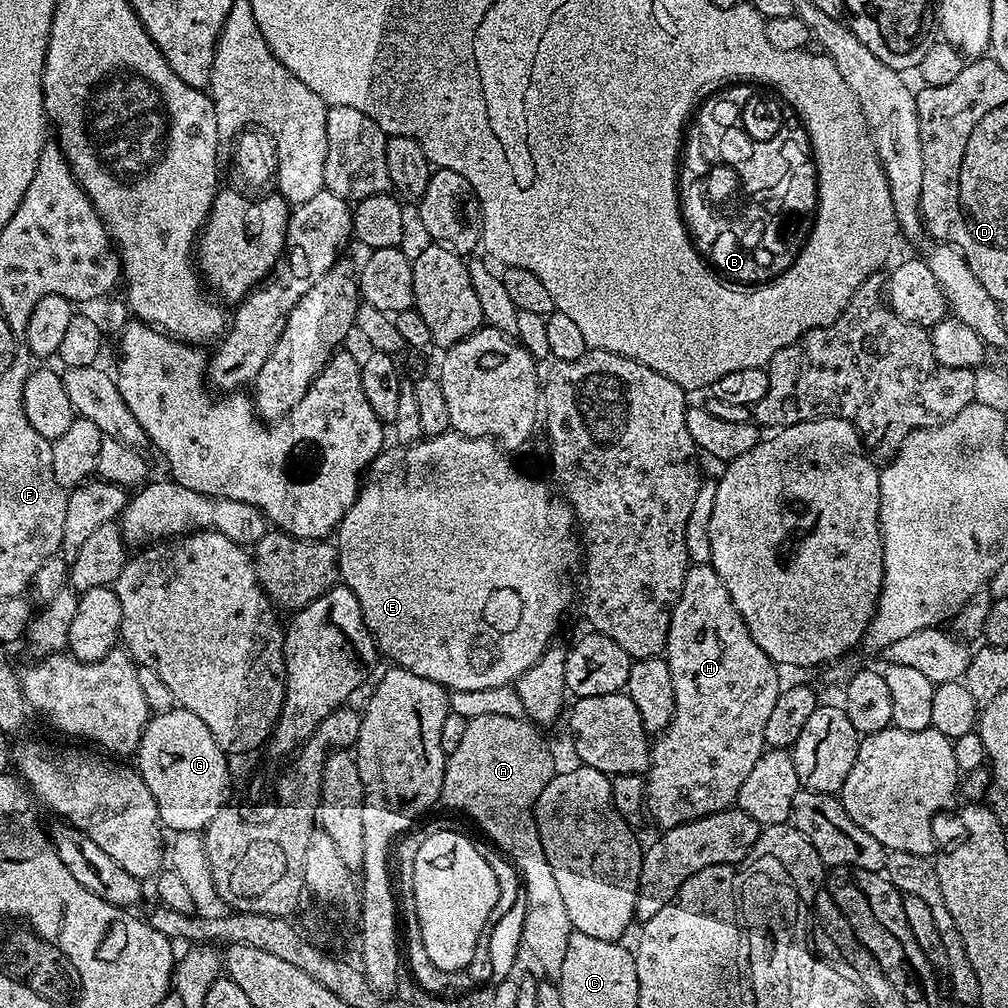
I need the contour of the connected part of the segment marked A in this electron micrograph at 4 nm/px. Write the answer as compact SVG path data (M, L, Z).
M486 714L468 720L465 736L458 745L458 750L447 753L444 766L444 781L440 791L440 800L452 808L461 808L472 820L480 823L480 828L493 840L495 847L504 854L519 872L522 881L522 893L526 900L525 922L522 927L523 947L536 955L545 977L559 977L562 970L562 958L566 958L566 946L574 931L570 917L566 915L566 905L558 891L558 881L546 854L542 850L542 838L536 825L536 799L551 782L558 771L556 760L544 741L544 736L531 721L508 715Z

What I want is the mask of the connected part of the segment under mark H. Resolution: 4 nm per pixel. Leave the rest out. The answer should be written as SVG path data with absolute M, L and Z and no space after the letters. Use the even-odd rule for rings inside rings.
M692 564L689 567L686 574L686 582L682 586L680 601L674 606L672 617L670 618L666 659L670 666L670 678L672 679L674 694L676 695L676 712L673 714L670 723L664 727L663 732L655 737L654 743L651 745L651 764L648 765L646 771L646 783L644 786L644 807L647 815L649 817L653 816L660 823L659 827L661 829L673 828L679 824L685 824L691 820L709 816L715 812L725 812L726 809L735 805L738 798L738 790L742 790L742 782L746 782L746 777L750 775L750 770L754 770L754 762L758 762L758 758L766 751L764 743L766 722L770 718L770 710L774 710L774 702L778 698L782 687L780 676L776 673L779 672L777 665L773 664L771 658L765 654L762 646L758 646L758 642L754 642L754 638L750 638L750 630L746 626L742 614L738 614L738 610L726 590L722 578L718 578L715 570L707 564Z

